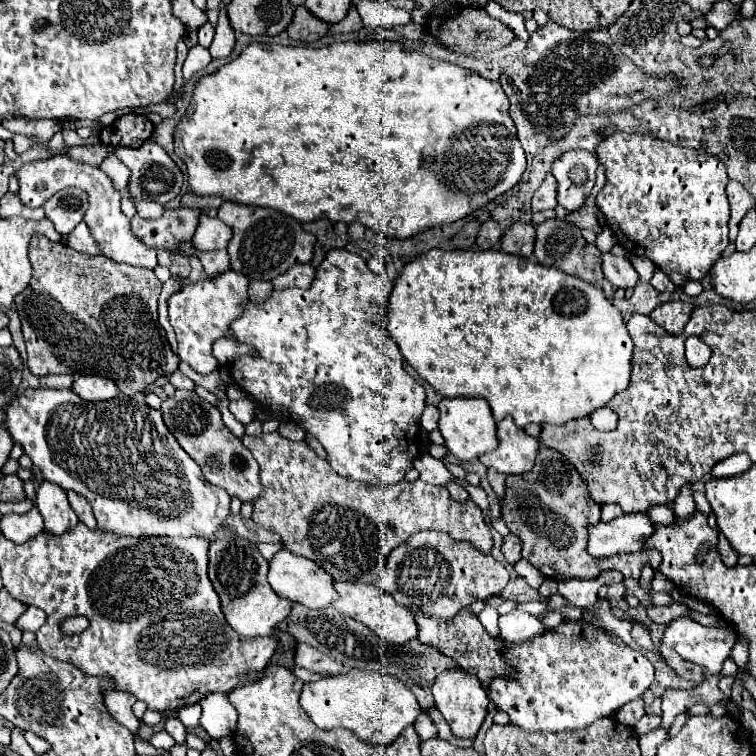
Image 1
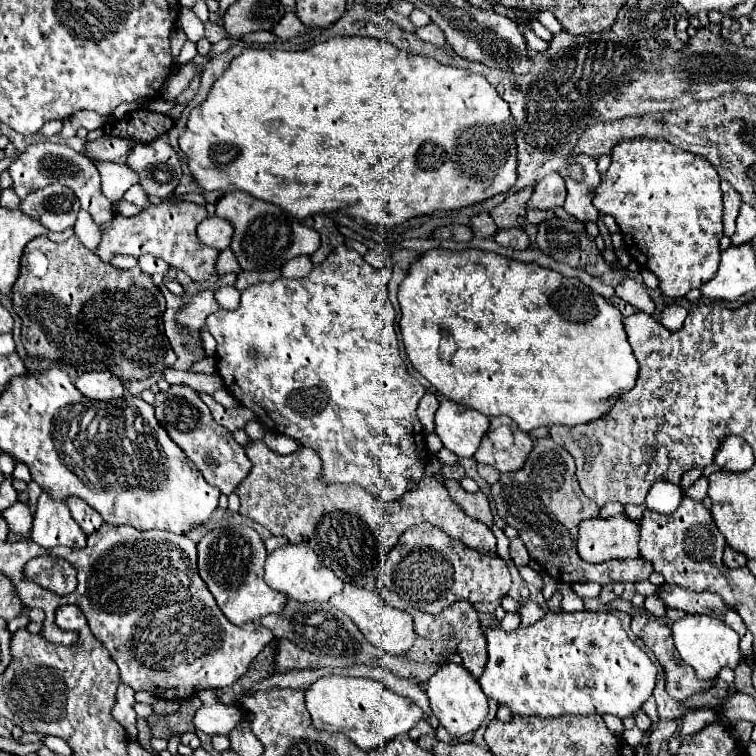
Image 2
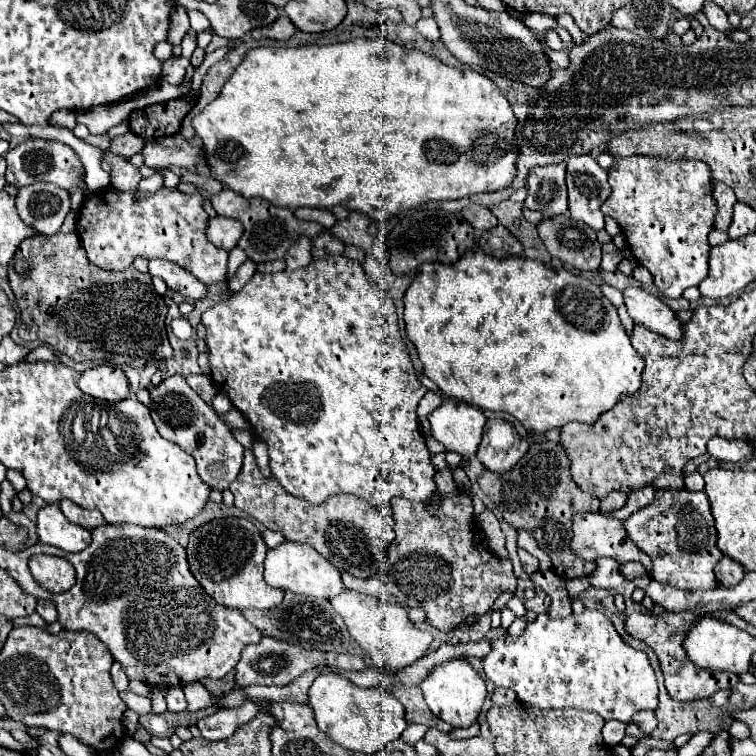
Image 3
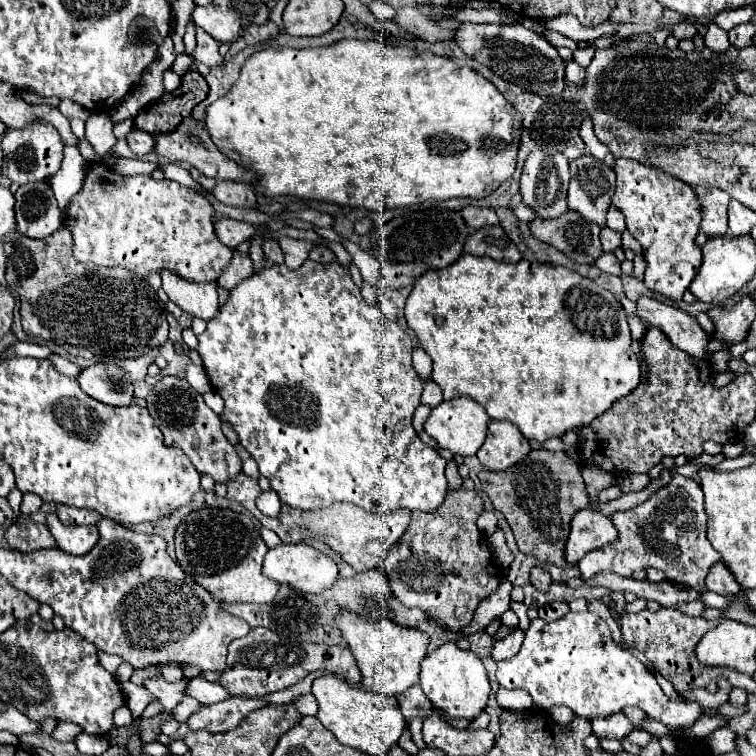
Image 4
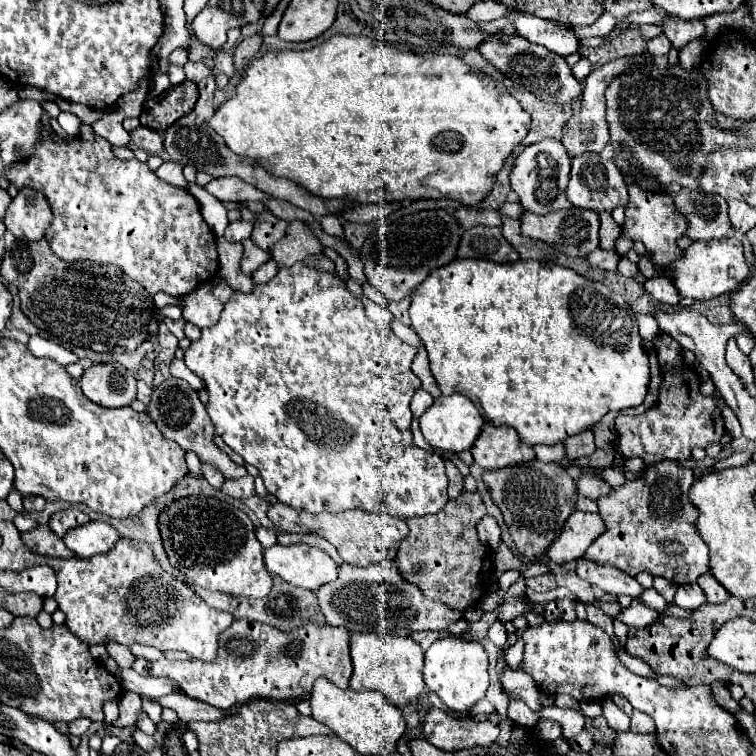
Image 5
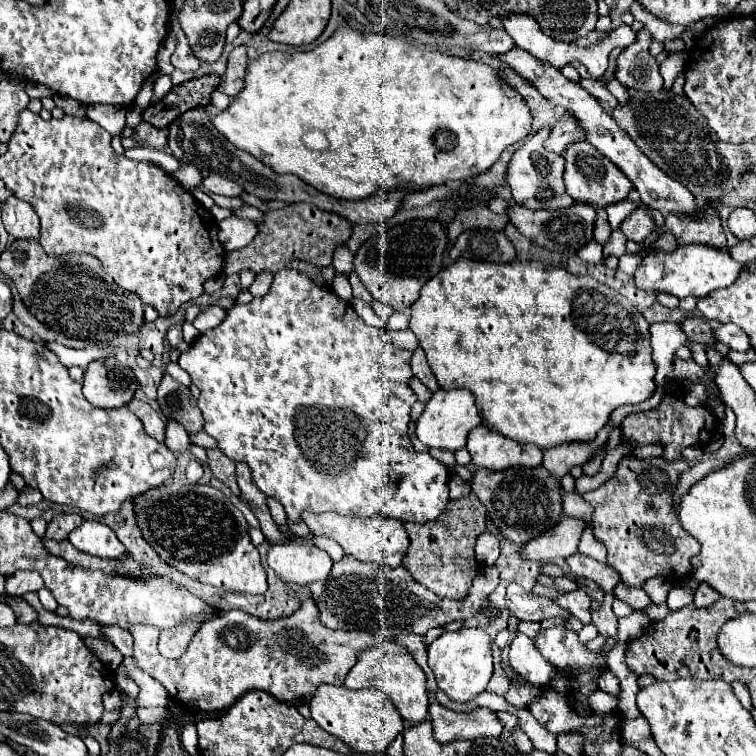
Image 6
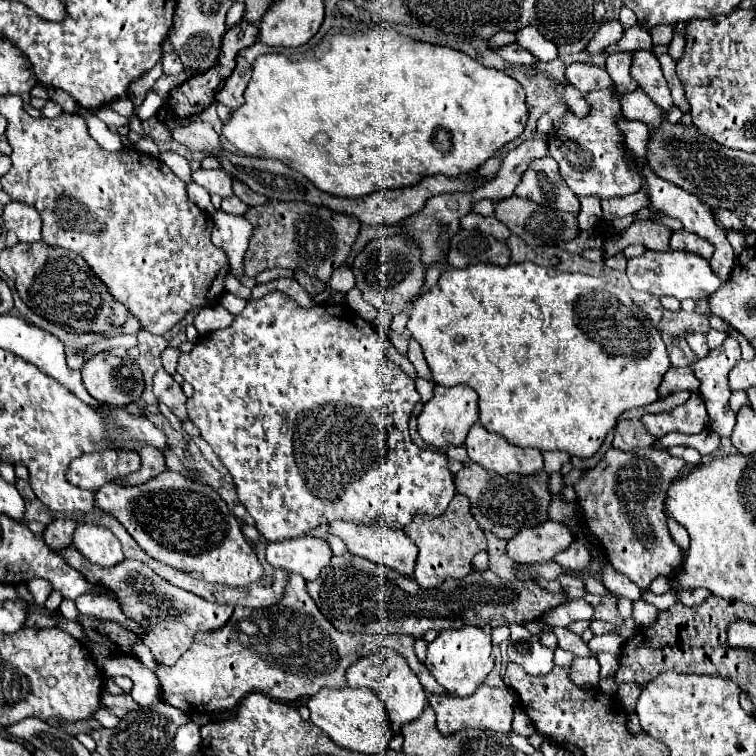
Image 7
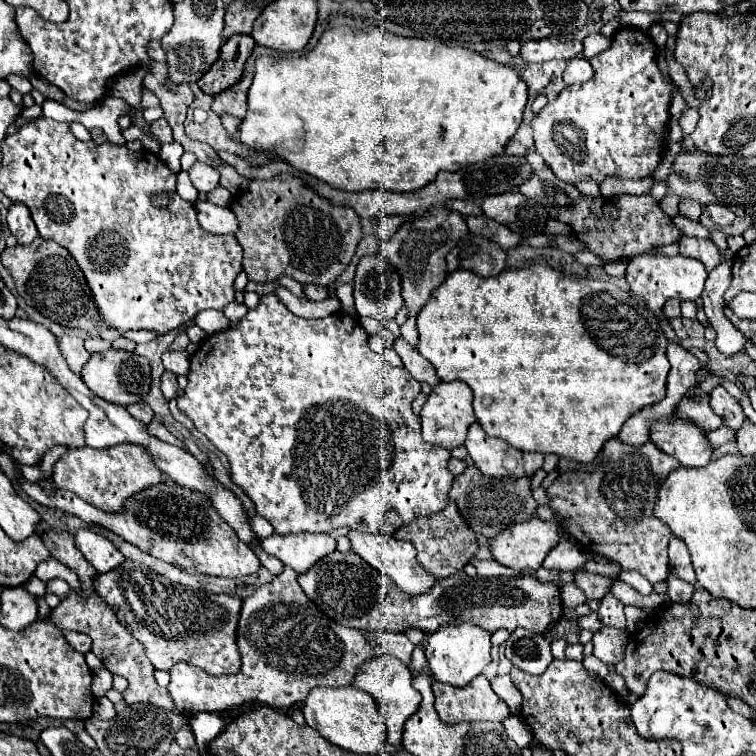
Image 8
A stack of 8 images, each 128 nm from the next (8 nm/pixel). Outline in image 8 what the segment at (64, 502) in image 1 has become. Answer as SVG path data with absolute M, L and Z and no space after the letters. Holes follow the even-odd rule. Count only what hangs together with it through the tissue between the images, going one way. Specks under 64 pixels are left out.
M80 528L74 534L76 538L76 546L80 548L80 552L84 554L84 558L96 568L96 572L110 572L114 570L118 564L124 562L124 556L120 554L120 550L104 536L96 534L90 528Z

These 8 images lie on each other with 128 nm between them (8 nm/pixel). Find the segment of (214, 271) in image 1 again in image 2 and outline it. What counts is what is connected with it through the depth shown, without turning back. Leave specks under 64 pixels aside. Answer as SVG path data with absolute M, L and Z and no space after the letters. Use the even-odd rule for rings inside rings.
M230 248L222 250L220 258L216 260L216 276L222 276L226 272L234 272L234 274L240 272L240 266L238 266L238 262L236 262L236 258L234 258Z

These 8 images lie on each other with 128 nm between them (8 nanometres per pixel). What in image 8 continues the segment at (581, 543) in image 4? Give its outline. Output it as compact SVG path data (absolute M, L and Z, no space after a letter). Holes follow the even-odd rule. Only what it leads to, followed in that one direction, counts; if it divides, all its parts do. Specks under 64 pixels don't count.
M532 518L528 522L520 522L518 526L514 524L512 528L500 532L500 536L490 538L490 546L492 546L492 554L494 554L496 562L500 562L504 566L510 566L516 572L524 572L524 570L534 572L534 570L538 570L542 566L548 552L552 548L556 548L556 544L560 542L560 536L562 536L562 528L560 528L560 524L556 520L544 522L540 518Z

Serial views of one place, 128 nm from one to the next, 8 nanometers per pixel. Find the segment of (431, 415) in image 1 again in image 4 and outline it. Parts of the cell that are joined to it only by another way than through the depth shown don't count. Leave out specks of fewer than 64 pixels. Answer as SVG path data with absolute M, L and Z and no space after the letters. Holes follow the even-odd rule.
M426 382L424 394L422 394L422 404L436 408L440 402L442 402L442 390L436 386L436 382Z

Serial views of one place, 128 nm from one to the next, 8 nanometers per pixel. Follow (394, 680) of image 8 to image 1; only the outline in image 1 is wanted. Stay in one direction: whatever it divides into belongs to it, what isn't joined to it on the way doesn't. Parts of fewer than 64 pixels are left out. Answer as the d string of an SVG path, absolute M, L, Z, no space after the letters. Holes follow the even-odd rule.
M334 582L336 592L340 594L338 600L332 602L332 606L346 616L352 616L354 620L362 622L364 626L368 626L370 630L374 630L380 638L384 638L386 642L392 644L404 644L412 638L418 636L418 624L414 614L400 606L392 596L388 596L386 592L382 592L376 584L350 584L350 582Z

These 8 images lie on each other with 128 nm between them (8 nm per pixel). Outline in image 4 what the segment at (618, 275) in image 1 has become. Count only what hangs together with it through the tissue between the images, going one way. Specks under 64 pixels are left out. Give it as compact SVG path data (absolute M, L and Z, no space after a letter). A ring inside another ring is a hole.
M640 296L636 308L644 324L660 328L676 348L696 358L704 356L710 336L700 328L694 316L648 296Z

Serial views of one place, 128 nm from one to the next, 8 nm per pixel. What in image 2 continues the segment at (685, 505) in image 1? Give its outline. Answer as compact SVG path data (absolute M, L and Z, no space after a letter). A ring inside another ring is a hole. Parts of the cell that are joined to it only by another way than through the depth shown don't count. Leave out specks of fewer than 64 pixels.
M692 468L692 470L688 470L684 476L682 476L682 482L680 482L680 488L682 488L682 496L684 496L684 492L698 480L702 476L702 470L696 470L696 468Z

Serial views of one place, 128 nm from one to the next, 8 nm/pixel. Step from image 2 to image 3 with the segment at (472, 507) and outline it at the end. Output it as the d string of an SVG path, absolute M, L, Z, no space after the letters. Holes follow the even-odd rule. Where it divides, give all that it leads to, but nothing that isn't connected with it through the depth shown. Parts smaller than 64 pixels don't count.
M444 468L442 472L436 474L436 488L440 494L452 494L452 492L458 492L458 486L452 478L452 472L450 468ZM484 510L482 514L476 514L474 520L476 520L476 526L478 526L478 530L482 532L488 548L490 548L492 552L496 552L498 556L508 558L508 552L506 552L506 548L504 548L504 534L502 534L502 530L500 530L500 526L498 526L496 516L494 516L490 510Z

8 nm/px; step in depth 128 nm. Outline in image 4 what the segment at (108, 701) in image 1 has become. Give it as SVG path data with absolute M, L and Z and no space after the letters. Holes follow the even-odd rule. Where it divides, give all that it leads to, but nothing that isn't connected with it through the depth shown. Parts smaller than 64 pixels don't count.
M98 652L98 658L100 658L100 664L116 678L116 670L122 664L122 660L118 656L114 656L114 654L104 654L104 652Z

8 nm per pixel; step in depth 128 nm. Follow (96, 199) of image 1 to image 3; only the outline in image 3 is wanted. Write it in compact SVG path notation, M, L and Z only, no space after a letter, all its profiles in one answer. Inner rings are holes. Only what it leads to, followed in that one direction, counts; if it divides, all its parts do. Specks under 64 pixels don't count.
M40 138L28 140L28 142L22 142L18 148L10 150L4 158L8 162L6 182L14 184L16 188L22 188L22 186L28 186L28 184L34 184L34 182L52 182L52 184L58 184L64 190L82 188L84 198L90 194L90 190L84 186L86 172L84 172L84 166L82 166L78 154L62 142L40 140ZM150 260L148 270L152 276L160 276L168 288L180 290L190 300L200 300L206 296L206 286L200 284L190 272L184 272L184 268L178 268L178 264L172 264L168 260Z

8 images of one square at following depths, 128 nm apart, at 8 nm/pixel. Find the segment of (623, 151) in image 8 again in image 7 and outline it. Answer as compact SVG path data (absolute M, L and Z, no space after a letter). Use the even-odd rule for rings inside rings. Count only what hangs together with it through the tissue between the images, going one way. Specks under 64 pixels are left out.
M616 52L606 58L606 72L612 76L618 88L618 94L638 88L638 84L630 78L630 72L628 72L630 60L632 60L632 52ZM598 90L598 92L588 92L586 94L588 104L592 106L592 112L586 118L576 118L572 112L566 112L564 122L566 126L562 130L552 130L548 134L548 152L550 156L558 162L560 166L560 176L564 178L564 182L568 184L568 188L580 198L580 196L598 196L600 200L604 198L616 198L616 196L628 196L634 194L642 188L642 178L640 174L636 174L634 168L630 168L630 164L624 158L622 152L622 134L616 128L616 116L620 114L620 104L614 98L614 94L610 90Z

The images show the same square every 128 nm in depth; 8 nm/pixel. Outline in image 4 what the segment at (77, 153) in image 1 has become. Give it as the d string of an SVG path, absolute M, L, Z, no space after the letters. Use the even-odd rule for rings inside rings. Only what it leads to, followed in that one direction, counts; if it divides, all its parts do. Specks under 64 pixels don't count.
M132 128L132 132L126 136L126 142L128 142L130 150L136 156L144 156L144 154L150 154L154 150L154 138L152 138L152 134L136 130L136 128Z

